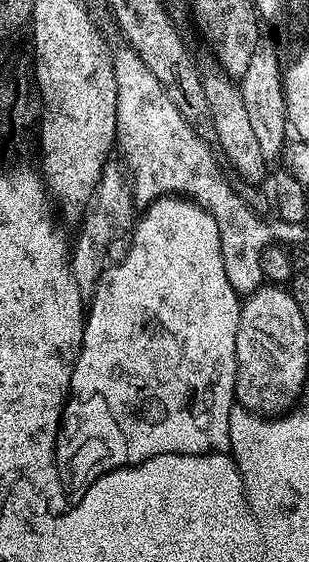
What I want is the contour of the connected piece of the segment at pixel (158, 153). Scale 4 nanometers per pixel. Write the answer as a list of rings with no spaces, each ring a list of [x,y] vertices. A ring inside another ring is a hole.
[[[129,47],[115,53],[115,74],[117,75],[117,131],[115,140],[118,152],[127,156],[125,168],[131,182],[131,194],[140,206],[146,207],[158,197],[178,195],[200,205],[211,213],[217,223],[221,239],[221,259],[233,283],[233,291],[250,295],[258,291],[265,278],[261,271],[261,251],[266,245],[278,242],[278,220],[261,219],[233,191],[227,175],[215,157],[197,139],[193,127],[181,119],[181,111],[165,95],[165,87],[157,83],[153,71],[141,63],[141,59]]]

